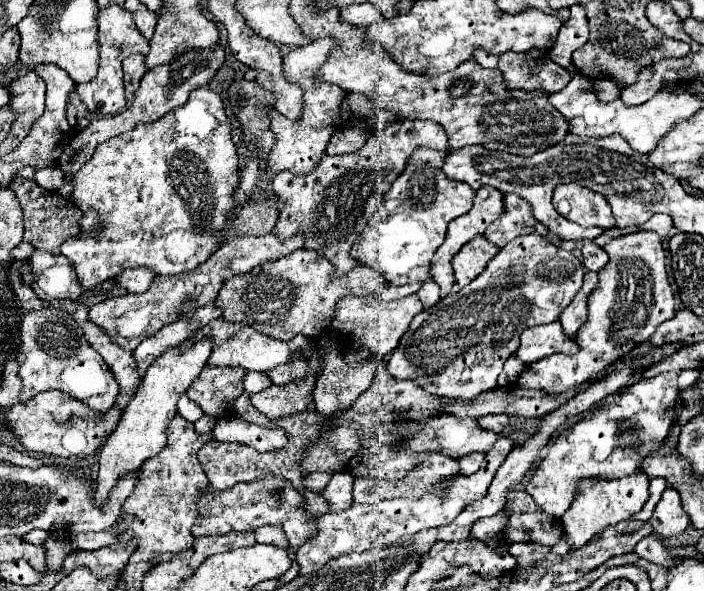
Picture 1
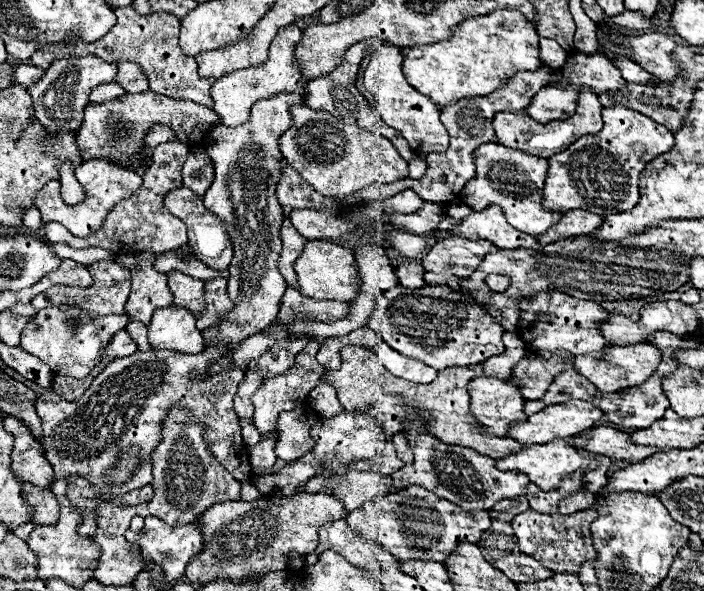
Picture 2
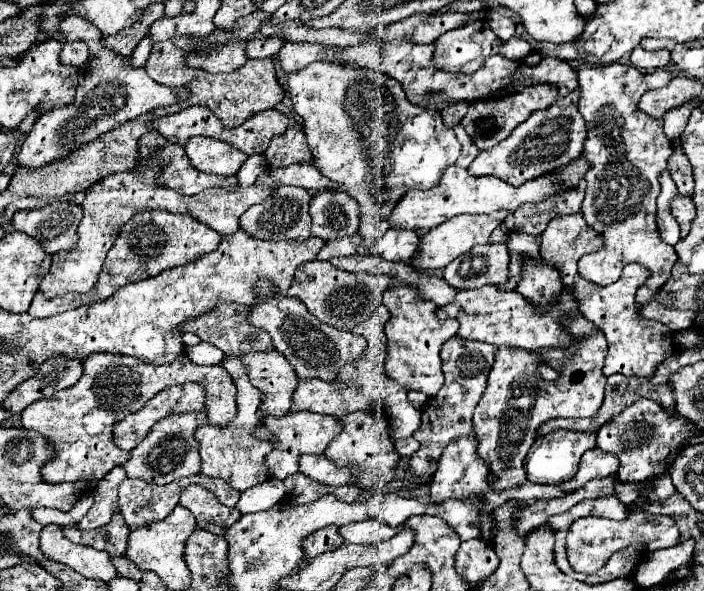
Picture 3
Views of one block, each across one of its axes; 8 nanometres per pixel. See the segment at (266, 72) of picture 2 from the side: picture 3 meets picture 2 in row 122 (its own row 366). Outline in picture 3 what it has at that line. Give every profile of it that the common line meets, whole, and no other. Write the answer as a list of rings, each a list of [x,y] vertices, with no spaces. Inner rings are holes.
[[[224,358],[220,366],[224,366],[224,370],[228,370],[228,374],[234,378],[234,384],[238,388],[238,416],[232,420],[232,424],[228,424],[228,428],[212,428],[210,424],[204,424],[196,430],[194,436],[200,444],[200,458],[202,458],[200,474],[212,476],[212,478],[222,478],[234,490],[244,492],[270,478],[268,468],[264,466],[264,456],[272,450],[272,442],[266,442],[266,440],[260,440],[254,436],[254,428],[260,422],[258,404],[262,400],[262,394],[250,384],[244,364],[240,364],[238,358]]]

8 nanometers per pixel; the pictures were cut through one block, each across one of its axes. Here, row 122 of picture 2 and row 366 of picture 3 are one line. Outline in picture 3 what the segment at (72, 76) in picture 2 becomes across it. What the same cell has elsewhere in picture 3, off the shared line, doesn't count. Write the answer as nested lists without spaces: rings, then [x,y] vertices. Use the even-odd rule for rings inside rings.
[[[66,356],[46,360],[36,376],[32,376],[26,382],[20,382],[8,394],[8,398],[2,402],[2,408],[20,414],[32,402],[50,398],[56,392],[74,386],[80,380],[80,376],[82,376],[82,362],[78,360],[66,360]]]

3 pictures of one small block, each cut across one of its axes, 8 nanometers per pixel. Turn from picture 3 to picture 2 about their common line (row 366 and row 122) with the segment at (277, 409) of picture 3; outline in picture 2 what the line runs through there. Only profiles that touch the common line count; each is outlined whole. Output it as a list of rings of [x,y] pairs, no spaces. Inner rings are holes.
[[[290,92],[276,94],[270,100],[258,100],[252,106],[250,120],[246,124],[236,126],[236,128],[222,124],[216,130],[212,130],[206,138],[206,142],[204,142],[204,148],[214,162],[216,176],[214,176],[210,190],[202,196],[202,200],[204,200],[204,206],[226,224],[226,230],[228,230],[230,240],[234,244],[234,258],[232,258],[232,264],[228,268],[228,272],[230,272],[228,282],[232,282],[232,290],[228,290],[228,286],[226,286],[226,292],[232,298],[234,308],[222,316],[222,322],[218,326],[202,332],[206,346],[210,346],[210,344],[240,344],[244,338],[248,338],[248,336],[264,330],[266,326],[270,326],[272,320],[278,314],[282,294],[288,288],[282,274],[276,268],[278,254],[282,250],[280,228],[282,228],[282,220],[284,220],[282,204],[276,198],[276,186],[278,186],[280,176],[282,176],[282,154],[280,154],[278,142],[280,142],[280,134],[284,130],[288,130],[288,126],[292,126],[290,106],[302,104],[302,102],[304,102],[304,96],[290,94]]]

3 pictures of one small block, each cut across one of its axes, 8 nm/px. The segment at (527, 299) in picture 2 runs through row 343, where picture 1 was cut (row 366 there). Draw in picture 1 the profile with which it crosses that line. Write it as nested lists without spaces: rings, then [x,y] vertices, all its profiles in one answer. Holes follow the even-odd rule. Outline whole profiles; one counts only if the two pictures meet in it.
[[[636,232],[636,234],[620,236],[616,240],[610,240],[604,246],[604,250],[608,252],[610,262],[598,272],[600,282],[596,286],[596,292],[592,292],[588,298],[588,320],[576,334],[580,352],[574,356],[552,354],[552,356],[546,356],[542,360],[528,364],[528,368],[520,374],[520,378],[516,382],[520,388],[542,390],[542,392],[548,392],[550,396],[568,392],[570,388],[584,384],[584,380],[592,378],[596,372],[602,372],[612,362],[628,356],[628,352],[632,352],[632,348],[638,348],[644,340],[648,340],[656,332],[656,328],[664,320],[670,320],[676,314],[674,292],[670,288],[668,274],[666,274],[666,254],[664,254],[660,236],[656,232]]]

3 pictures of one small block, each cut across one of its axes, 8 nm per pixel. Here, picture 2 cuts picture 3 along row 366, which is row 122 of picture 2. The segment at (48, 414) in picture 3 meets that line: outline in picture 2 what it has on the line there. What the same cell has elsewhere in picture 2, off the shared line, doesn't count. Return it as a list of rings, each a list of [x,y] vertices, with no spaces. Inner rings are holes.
[[[124,92],[122,96],[110,100],[110,102],[90,102],[84,108],[84,122],[76,134],[76,144],[80,150],[80,158],[84,162],[102,158],[108,162],[114,162],[118,166],[124,166],[132,172],[138,172],[142,168],[148,168],[152,164],[152,158],[146,158],[140,162],[140,156],[144,152],[144,138],[150,130],[150,126],[168,126],[170,130],[176,130],[176,142],[184,142],[190,148],[196,148],[198,144],[192,142],[192,134],[196,128],[214,130],[222,124],[220,116],[212,108],[204,108],[196,102],[182,102],[174,98],[166,98],[154,92],[138,92],[130,94]]]

